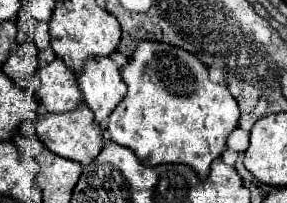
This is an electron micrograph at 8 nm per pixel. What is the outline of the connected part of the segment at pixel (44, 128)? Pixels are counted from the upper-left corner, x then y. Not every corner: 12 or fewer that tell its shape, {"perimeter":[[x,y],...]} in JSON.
{"perimeter":[[42,113],[19,132],[88,165],[102,149],[94,113]]}

